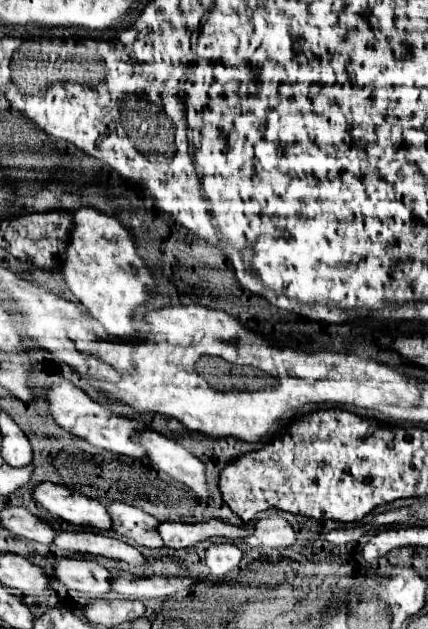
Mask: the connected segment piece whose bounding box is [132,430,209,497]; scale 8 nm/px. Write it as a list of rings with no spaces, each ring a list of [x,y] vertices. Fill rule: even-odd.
[[[153,430],[138,432],[132,439],[145,448],[146,457],[153,469],[166,473],[174,480],[187,485],[197,493],[197,497],[207,497],[207,477],[205,465],[192,455],[181,443]]]

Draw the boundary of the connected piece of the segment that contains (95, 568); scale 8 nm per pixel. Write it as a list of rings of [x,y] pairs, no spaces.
[[[59,559],[55,575],[67,589],[89,593],[95,599],[111,589],[109,571],[93,559]]]

